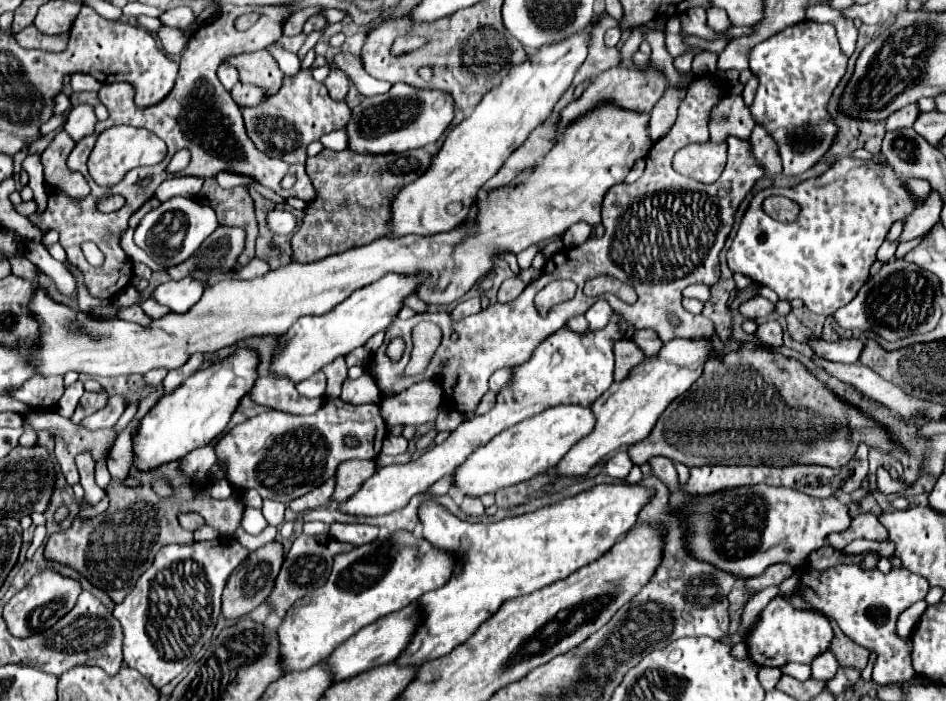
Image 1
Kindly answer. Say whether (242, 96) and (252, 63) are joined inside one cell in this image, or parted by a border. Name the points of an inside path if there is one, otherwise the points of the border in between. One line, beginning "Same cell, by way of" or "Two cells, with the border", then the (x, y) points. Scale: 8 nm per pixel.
Two cells, with the border (240, 82), (245, 84), (254, 84), (255, 86), (262, 88), (263, 100)

